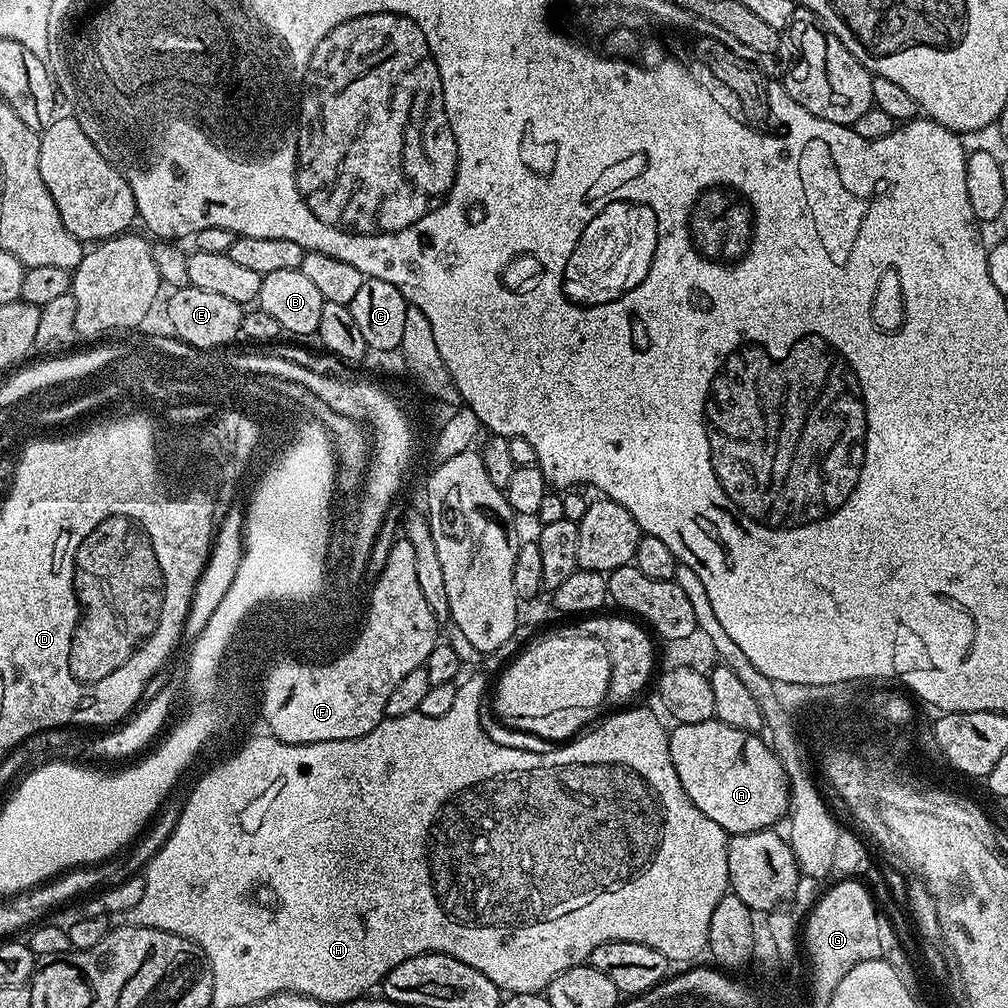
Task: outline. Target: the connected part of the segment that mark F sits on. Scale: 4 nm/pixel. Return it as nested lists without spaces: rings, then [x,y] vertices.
[[[403,538],[397,540],[372,588],[372,601],[368,608],[366,604],[360,637],[356,636],[339,654],[325,659],[325,664],[280,660],[265,674],[258,708],[277,740],[309,744],[370,734],[385,719],[386,702],[398,682],[410,670],[428,663],[430,650],[438,643],[438,621],[418,587],[414,546]]]

